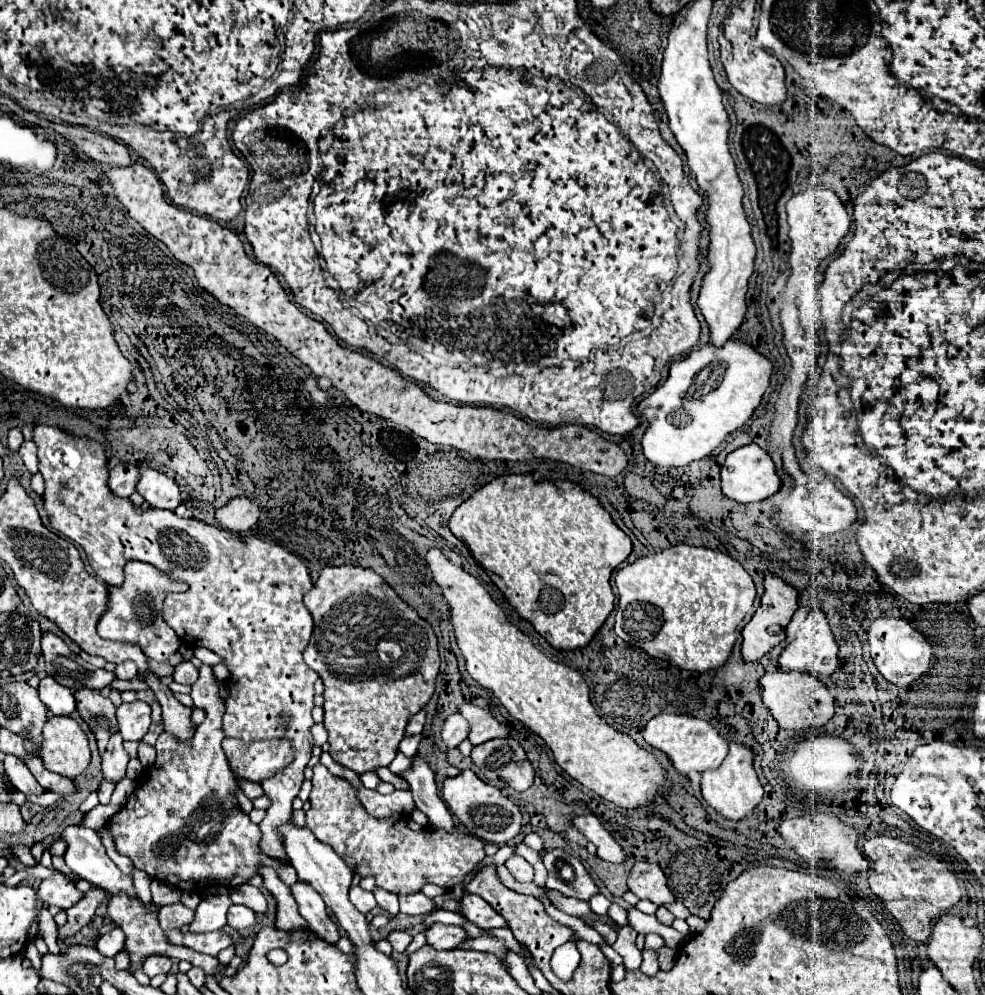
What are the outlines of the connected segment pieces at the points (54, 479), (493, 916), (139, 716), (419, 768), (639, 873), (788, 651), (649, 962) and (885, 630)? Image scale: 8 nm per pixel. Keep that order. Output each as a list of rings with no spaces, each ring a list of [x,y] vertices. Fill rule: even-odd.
[[[38,424],[34,428],[34,442],[38,446],[40,474],[46,484],[44,508],[48,512],[50,524],[68,540],[84,548],[88,562],[100,580],[104,580],[108,586],[120,586],[124,582],[126,562],[140,560],[164,572],[170,572],[174,578],[184,578],[184,582],[190,584],[190,590],[186,594],[170,594],[164,600],[162,618],[188,646],[204,646],[222,656],[224,664],[228,666],[230,698],[226,700],[224,714],[226,736],[234,736],[244,742],[260,738],[280,738],[280,734],[288,734],[288,738],[292,738],[292,746],[296,748],[296,762],[292,762],[292,766],[288,766],[284,774],[276,774],[276,778],[268,778],[268,782],[262,782],[262,788],[272,804],[266,810],[264,820],[258,824],[262,832],[260,852],[268,858],[276,858],[282,864],[290,864],[284,852],[284,836],[278,828],[290,822],[292,800],[300,792],[300,786],[304,782],[304,768],[314,748],[310,734],[310,726],[314,724],[314,720],[310,712],[314,708],[314,682],[318,680],[318,674],[302,660],[302,652],[306,650],[314,628],[312,614],[302,602],[302,596],[312,588],[308,568],[300,558],[296,558],[286,548],[280,548],[278,544],[264,544],[256,536],[240,536],[220,526],[204,524],[196,518],[180,518],[168,510],[150,508],[144,512],[128,498],[114,496],[108,488],[106,452],[94,440],[68,434],[56,426]]]
[[[466,894],[466,896],[462,896],[460,904],[462,904],[462,914],[478,928],[490,930],[490,928],[506,928],[508,926],[506,920],[492,906],[488,906],[488,902],[484,902],[480,896]]]
[[[136,700],[132,704],[122,704],[116,710],[116,716],[118,716],[120,734],[124,740],[140,742],[152,724],[150,706],[146,702],[140,702],[140,700]]]
[[[416,754],[412,758],[410,770],[402,772],[400,778],[404,778],[412,786],[416,808],[422,810],[430,818],[430,824],[434,828],[442,828],[442,830],[454,828],[452,814],[446,808],[444,800],[440,798],[440,792],[438,792],[436,780],[434,780],[434,770],[420,754]]]
[[[636,862],[630,876],[628,888],[642,900],[650,900],[656,906],[666,906],[676,902],[674,894],[666,884],[666,876],[658,864],[650,862]]]
[[[814,608],[808,614],[798,636],[782,650],[778,662],[782,670],[818,676],[830,676],[838,668],[838,644],[820,608]]]
[[[644,948],[644,950],[642,950],[642,956],[644,956],[644,960],[642,960],[640,970],[646,972],[646,976],[654,976],[654,974],[660,970],[660,966],[658,966],[658,952],[656,952],[656,950],[652,952],[652,950]]]
[[[878,618],[872,622],[868,636],[870,654],[878,672],[894,686],[908,686],[928,670],[932,648],[922,632],[918,632],[910,622],[900,618]]]

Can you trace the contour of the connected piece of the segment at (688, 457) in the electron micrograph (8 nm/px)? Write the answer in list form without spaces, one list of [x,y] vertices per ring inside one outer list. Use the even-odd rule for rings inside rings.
[[[736,338],[726,340],[724,346],[714,346],[712,342],[708,342],[706,346],[692,350],[686,358],[672,362],[668,380],[638,404],[640,416],[644,416],[650,422],[642,438],[644,456],[656,466],[686,466],[694,460],[706,458],[728,434],[738,430],[752,416],[752,412],[758,408],[764,392],[770,386],[770,376],[772,362],[764,354],[760,354],[750,342]],[[680,410],[684,410],[690,420],[678,426],[676,414]]]

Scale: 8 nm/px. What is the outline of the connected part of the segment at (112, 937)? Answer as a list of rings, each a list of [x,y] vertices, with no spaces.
[[[114,928],[114,930],[106,932],[106,934],[102,934],[98,938],[98,944],[96,946],[98,946],[98,952],[100,954],[114,958],[118,952],[124,950],[124,940],[126,940],[124,932],[120,928]]]

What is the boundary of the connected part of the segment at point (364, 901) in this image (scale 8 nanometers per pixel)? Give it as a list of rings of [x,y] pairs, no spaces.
[[[360,886],[350,888],[350,902],[352,902],[362,914],[368,914],[372,908],[376,908],[376,898],[374,898],[374,894],[362,890]]]

